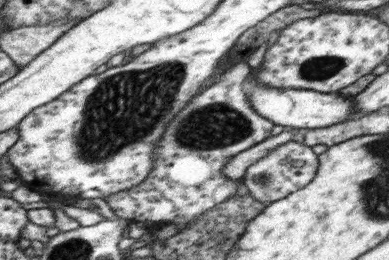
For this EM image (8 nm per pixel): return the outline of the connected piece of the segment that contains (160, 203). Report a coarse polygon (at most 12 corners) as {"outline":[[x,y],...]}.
{"outline":[[232,65],[165,127],[149,177],[106,203],[180,231],[236,195],[222,170],[269,139]]}

